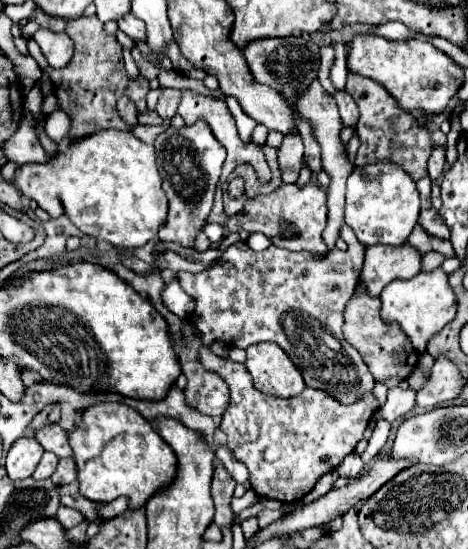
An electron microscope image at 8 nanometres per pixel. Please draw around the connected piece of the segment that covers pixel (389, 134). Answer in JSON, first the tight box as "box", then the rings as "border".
{"box":[346,72,434,182],"border":[[[348,72],[346,92],[354,98],[354,102],[358,104],[358,110],[360,110],[360,120],[356,126],[356,134],[360,138],[360,148],[358,148],[354,164],[366,166],[366,164],[382,162],[382,160],[392,160],[398,166],[402,166],[412,176],[414,182],[428,176],[426,162],[432,154],[434,140],[432,140],[430,132],[424,128],[424,124],[420,124],[408,110],[400,108],[394,102],[394,98],[388,94],[388,90],[374,80]]]}

